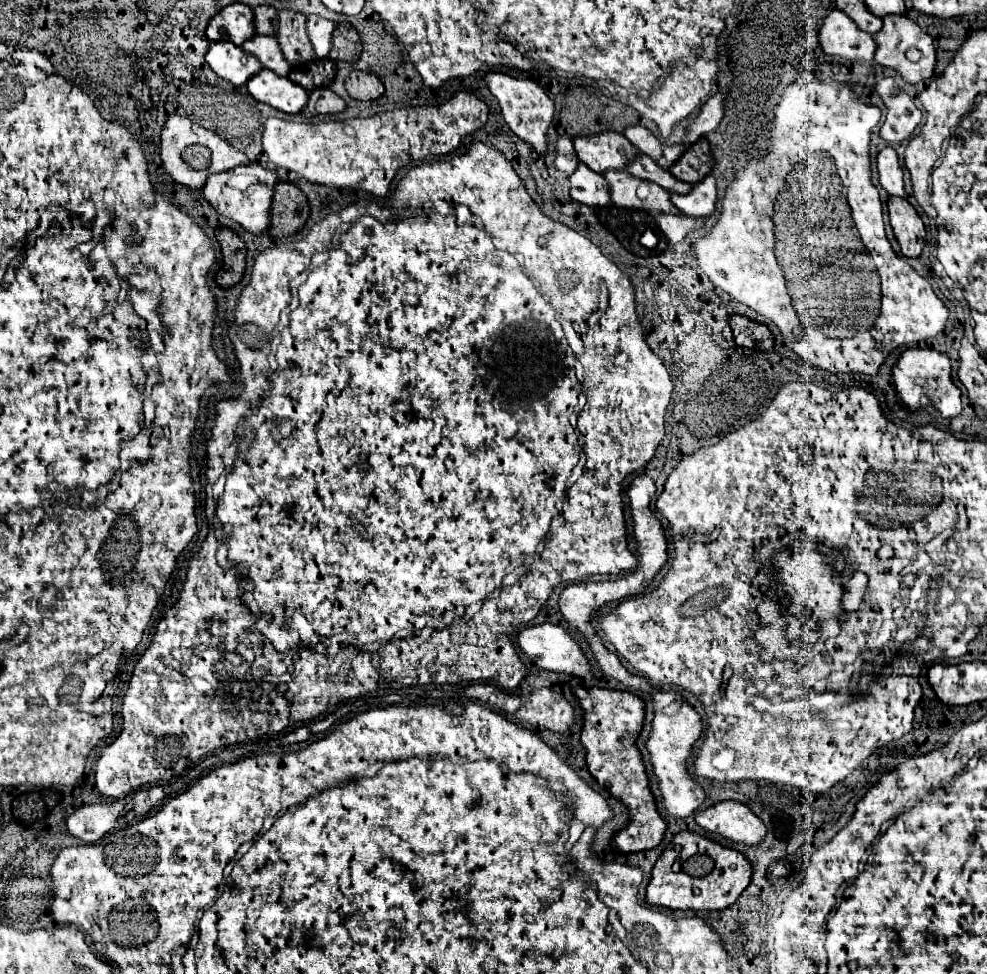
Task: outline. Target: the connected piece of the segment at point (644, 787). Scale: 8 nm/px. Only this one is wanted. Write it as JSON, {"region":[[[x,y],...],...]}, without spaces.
{"region":[[[576,689],[576,697],[584,709],[584,729],[582,743],[586,747],[586,763],[590,773],[598,783],[610,781],[610,793],[624,801],[630,809],[630,823],[626,829],[616,833],[612,845],[624,853],[638,853],[646,849],[654,849],[664,839],[666,821],[660,817],[656,809],[654,795],[648,785],[648,775],[642,763],[642,753],[636,747],[636,739],[642,731],[644,723],[644,707],[646,703],[630,691],[612,691],[612,689]]]}

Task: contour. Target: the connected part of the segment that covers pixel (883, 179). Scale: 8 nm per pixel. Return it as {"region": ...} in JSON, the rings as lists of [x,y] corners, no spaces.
{"region":[[[886,147],[878,153],[876,157],[878,163],[878,181],[886,189],[888,195],[898,195],[904,193],[904,181],[902,181],[902,167],[898,161],[898,155],[892,147]]]}

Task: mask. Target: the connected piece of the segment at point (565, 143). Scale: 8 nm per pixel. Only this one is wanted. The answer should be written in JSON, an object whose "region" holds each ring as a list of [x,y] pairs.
{"region":[[[558,137],[558,143],[556,143],[556,161],[554,165],[564,173],[564,175],[572,175],[578,167],[580,159],[574,151],[574,143],[572,139],[568,137]]]}

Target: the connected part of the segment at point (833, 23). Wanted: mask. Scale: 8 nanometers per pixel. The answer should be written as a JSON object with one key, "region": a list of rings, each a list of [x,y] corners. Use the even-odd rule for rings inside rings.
{"region":[[[834,9],[834,15],[824,19],[818,41],[826,55],[842,57],[846,61],[872,61],[876,51],[872,35],[856,29],[856,23],[838,9]]]}

